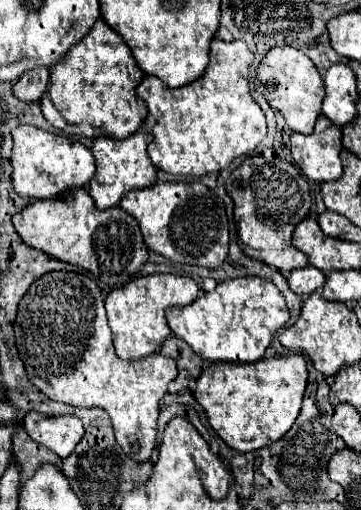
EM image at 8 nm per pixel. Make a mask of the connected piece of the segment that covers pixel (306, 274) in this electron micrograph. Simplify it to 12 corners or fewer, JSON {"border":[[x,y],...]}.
{"border":[[313,265],[295,269],[289,287],[297,295],[309,295],[323,287],[325,275]]}

